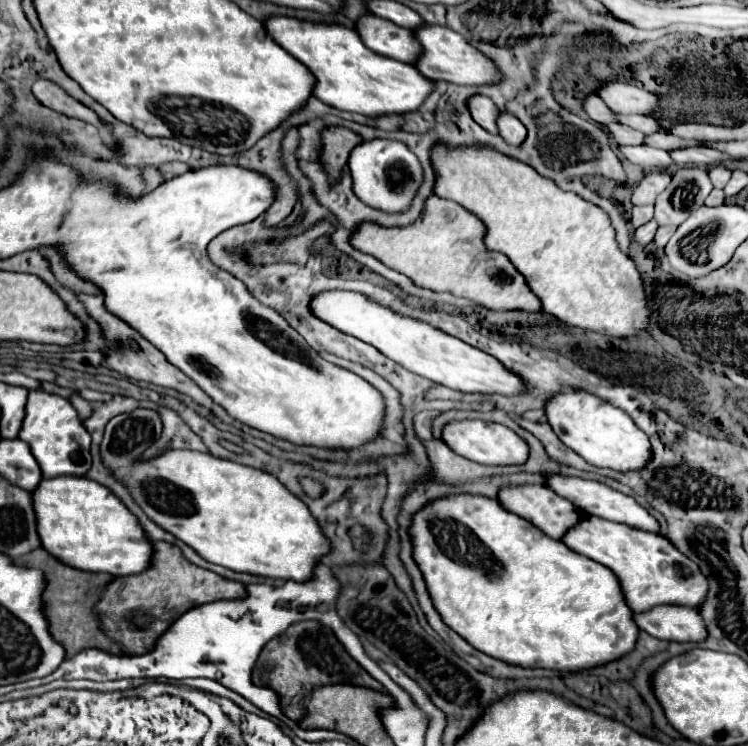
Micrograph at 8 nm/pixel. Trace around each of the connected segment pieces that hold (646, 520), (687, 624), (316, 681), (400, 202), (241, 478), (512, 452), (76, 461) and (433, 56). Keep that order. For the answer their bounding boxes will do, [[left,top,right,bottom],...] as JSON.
[[545,473,659,533],[635,607,707,641],[251,621,383,721],[349,139,423,211],[101,409,329,579],[443,419,529,465],[17,389,91,479],[411,23,499,85]]

